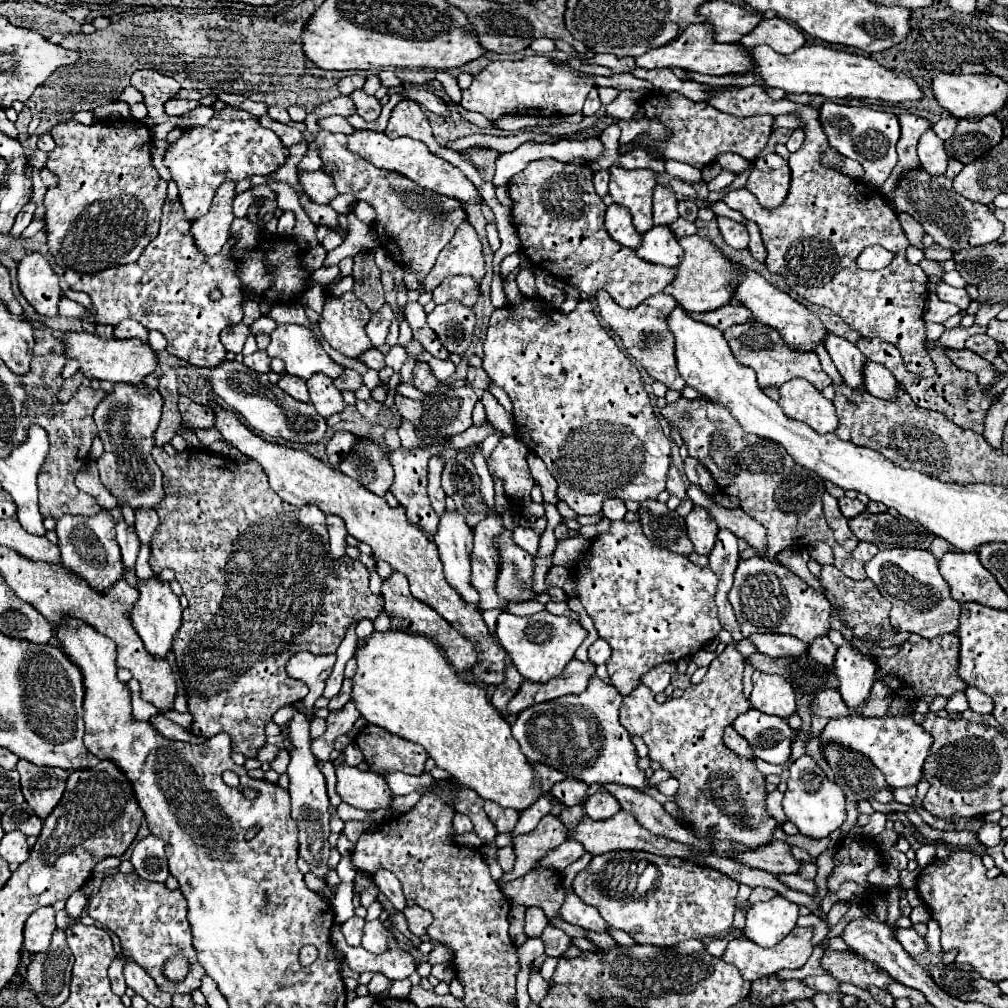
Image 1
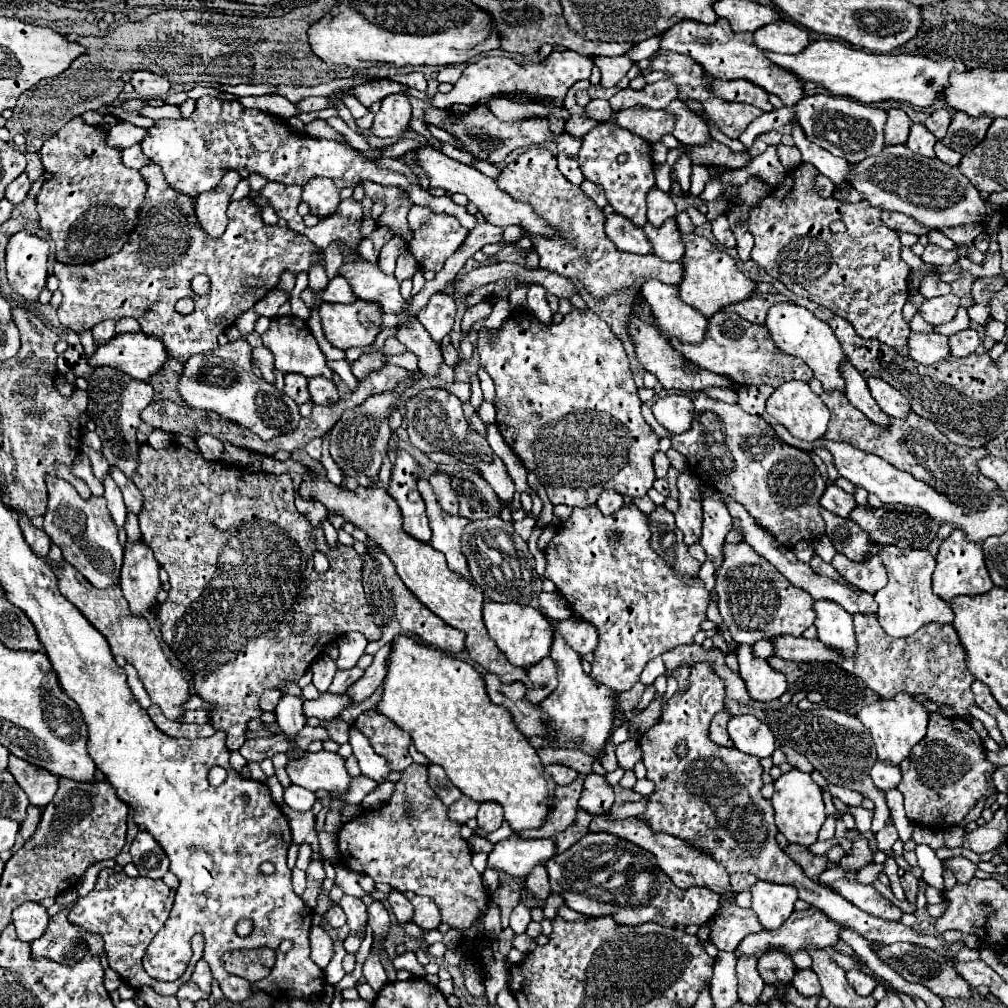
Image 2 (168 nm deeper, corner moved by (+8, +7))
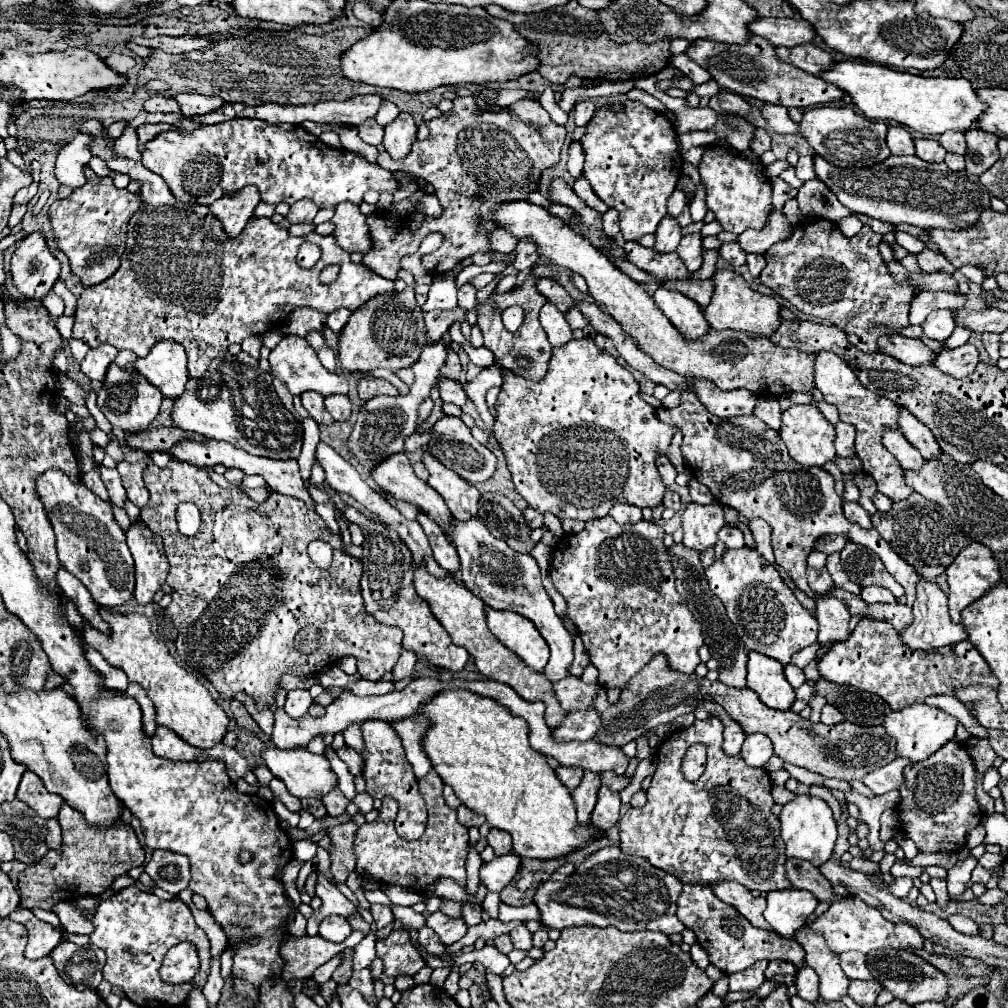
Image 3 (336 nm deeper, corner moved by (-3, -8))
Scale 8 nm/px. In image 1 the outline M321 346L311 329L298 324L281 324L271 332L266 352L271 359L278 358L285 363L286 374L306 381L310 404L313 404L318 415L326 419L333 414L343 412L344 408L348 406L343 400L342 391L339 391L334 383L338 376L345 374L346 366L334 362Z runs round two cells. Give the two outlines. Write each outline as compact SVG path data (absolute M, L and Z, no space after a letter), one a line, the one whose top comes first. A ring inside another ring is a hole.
M281 324L271 332L266 352L271 359L278 358L285 363L286 374L309 381L311 376L320 373L334 381L338 376L345 374L346 366L334 362L333 358L321 346L311 329L298 324Z
M316 374L306 381L310 395L310 404L313 404L318 415L329 418L333 414L343 412L348 405L343 400L342 391L335 387L335 383L325 374Z

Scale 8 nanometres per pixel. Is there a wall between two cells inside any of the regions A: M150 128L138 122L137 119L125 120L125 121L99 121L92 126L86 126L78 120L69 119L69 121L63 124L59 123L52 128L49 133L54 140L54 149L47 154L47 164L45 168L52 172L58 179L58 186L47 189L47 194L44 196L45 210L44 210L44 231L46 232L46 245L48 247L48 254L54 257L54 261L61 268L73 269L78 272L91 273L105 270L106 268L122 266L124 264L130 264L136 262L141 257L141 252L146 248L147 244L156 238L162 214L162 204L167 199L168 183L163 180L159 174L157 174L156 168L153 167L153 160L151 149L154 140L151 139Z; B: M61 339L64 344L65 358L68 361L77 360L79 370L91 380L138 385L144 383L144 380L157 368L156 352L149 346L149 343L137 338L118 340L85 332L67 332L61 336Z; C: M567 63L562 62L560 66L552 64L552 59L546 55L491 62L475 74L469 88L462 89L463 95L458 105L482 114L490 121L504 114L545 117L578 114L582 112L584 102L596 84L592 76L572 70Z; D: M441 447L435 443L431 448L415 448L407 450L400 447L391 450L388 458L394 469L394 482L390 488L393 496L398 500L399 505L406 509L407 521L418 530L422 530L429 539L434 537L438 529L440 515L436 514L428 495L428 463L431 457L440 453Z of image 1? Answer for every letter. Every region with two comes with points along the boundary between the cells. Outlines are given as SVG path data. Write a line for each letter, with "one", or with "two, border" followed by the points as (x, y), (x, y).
A: one
B: one
C: one
D: one

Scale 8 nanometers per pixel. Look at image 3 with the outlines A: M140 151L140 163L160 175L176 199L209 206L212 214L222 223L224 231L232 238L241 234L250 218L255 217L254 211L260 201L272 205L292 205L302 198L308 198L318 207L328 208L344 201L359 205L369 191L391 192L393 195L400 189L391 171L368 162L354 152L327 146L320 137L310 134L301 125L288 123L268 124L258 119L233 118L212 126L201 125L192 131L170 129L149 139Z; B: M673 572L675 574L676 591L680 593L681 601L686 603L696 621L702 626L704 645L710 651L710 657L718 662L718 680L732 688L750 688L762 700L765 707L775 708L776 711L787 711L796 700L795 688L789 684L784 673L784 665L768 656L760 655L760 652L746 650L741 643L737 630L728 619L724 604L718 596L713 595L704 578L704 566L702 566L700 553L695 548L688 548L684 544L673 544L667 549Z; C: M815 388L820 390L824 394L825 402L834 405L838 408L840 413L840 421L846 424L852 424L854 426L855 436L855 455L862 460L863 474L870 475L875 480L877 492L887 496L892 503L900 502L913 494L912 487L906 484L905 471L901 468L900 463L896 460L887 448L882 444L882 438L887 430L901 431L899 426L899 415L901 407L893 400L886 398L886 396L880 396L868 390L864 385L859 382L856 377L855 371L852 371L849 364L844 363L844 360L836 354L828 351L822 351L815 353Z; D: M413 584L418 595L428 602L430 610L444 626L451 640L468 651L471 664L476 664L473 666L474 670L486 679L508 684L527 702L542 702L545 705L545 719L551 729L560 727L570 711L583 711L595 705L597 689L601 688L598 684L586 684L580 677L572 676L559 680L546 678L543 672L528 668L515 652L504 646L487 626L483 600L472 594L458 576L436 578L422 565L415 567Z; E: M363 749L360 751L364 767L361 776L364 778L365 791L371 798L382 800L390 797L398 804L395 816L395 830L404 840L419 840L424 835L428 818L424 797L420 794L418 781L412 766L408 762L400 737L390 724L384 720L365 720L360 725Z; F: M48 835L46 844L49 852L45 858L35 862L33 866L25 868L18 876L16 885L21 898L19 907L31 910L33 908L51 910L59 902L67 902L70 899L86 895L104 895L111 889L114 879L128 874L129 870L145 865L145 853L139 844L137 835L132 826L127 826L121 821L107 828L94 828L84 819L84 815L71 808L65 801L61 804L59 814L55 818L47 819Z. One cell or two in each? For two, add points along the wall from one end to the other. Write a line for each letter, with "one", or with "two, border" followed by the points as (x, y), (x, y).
A: two, border (261, 200), (257, 189), (252, 184), (248, 184), (234, 192), (226, 193), (209, 206)
B: two, border (748, 650), (746, 661), (747, 687)
C: one
D: two, border (554, 680), (552, 690), (559, 704), (568, 712)
E: one
F: two, border (57, 817), (61, 834), (60, 851), (49, 849)

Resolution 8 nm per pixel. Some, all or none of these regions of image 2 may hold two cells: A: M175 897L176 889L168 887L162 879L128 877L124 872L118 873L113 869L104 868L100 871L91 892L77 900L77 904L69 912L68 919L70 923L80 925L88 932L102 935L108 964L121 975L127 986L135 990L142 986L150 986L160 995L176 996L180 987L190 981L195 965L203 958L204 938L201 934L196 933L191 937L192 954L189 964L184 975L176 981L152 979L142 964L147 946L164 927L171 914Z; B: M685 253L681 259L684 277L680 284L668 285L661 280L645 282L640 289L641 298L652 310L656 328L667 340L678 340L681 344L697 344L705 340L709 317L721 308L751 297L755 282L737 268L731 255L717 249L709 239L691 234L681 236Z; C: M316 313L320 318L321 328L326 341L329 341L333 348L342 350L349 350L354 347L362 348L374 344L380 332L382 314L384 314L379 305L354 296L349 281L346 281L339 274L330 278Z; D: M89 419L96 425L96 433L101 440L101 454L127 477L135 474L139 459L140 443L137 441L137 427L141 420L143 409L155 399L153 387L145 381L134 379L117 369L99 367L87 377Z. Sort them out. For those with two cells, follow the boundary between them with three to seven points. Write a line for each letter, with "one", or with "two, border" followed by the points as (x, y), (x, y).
A: one
B: two, border (676, 285), (680, 297), (708, 318)
C: two, border (358, 300), (346, 303), (322, 301)
D: one

